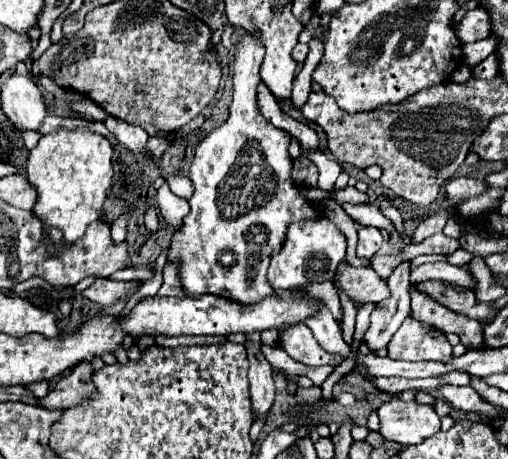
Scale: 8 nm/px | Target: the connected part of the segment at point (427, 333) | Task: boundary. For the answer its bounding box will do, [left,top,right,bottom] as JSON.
[386,317,452,361]

